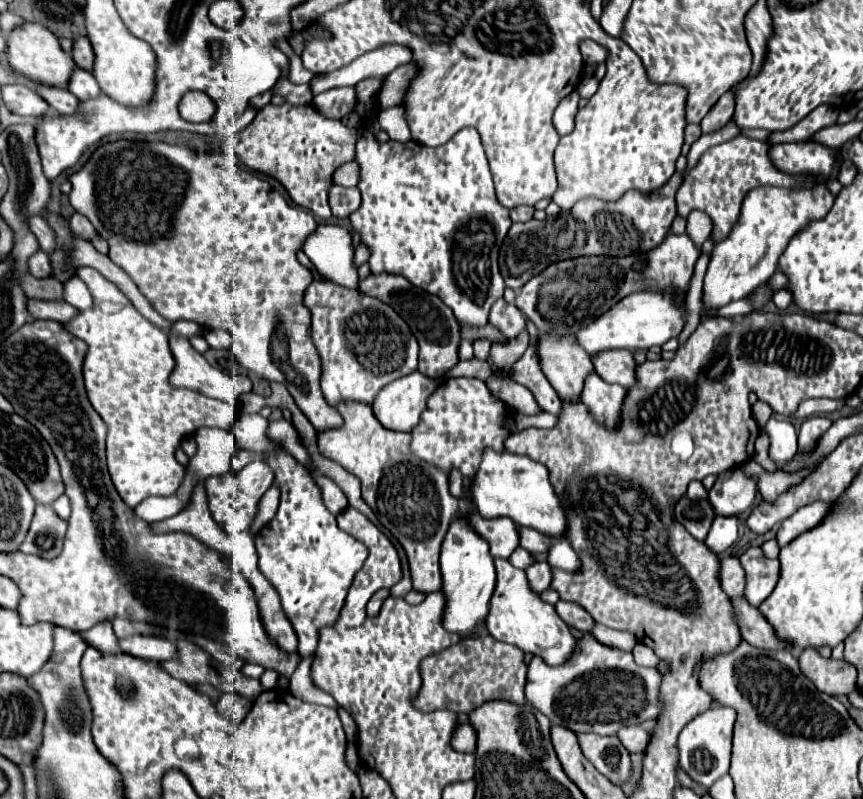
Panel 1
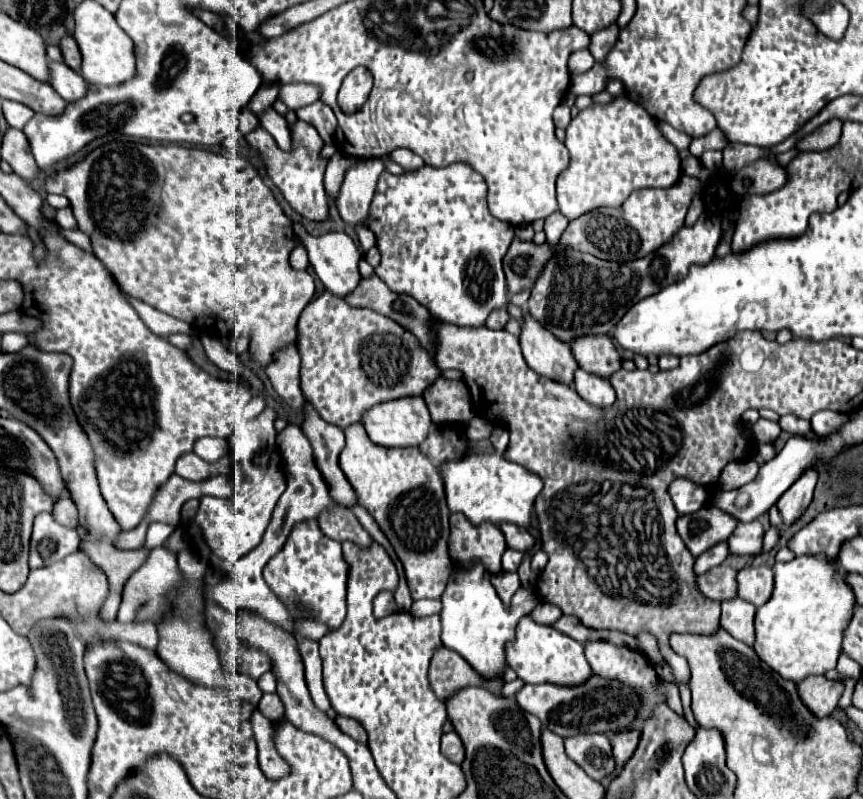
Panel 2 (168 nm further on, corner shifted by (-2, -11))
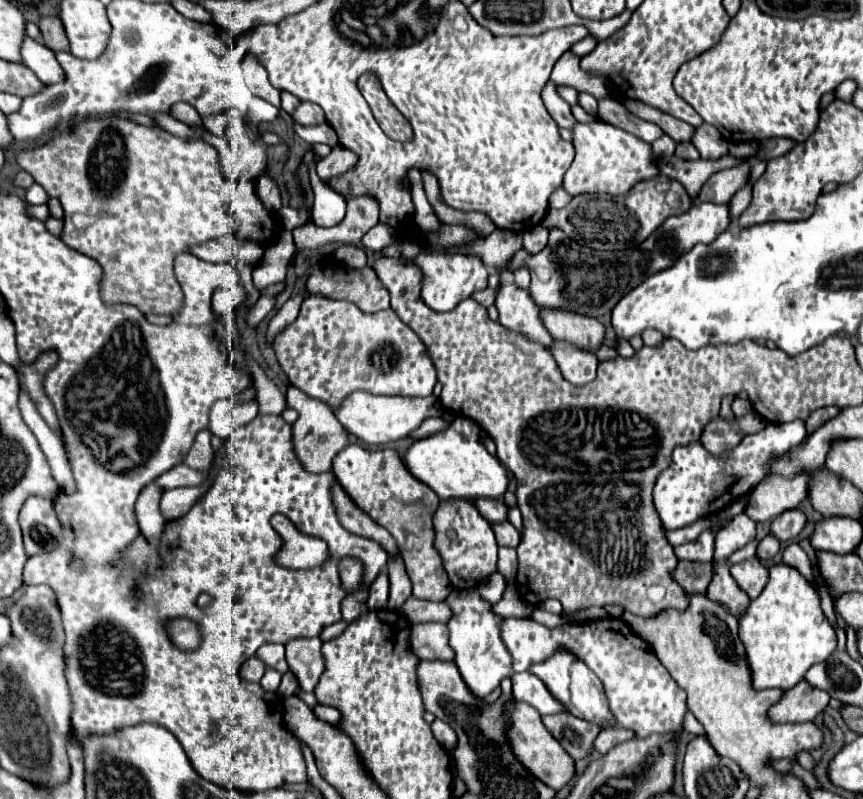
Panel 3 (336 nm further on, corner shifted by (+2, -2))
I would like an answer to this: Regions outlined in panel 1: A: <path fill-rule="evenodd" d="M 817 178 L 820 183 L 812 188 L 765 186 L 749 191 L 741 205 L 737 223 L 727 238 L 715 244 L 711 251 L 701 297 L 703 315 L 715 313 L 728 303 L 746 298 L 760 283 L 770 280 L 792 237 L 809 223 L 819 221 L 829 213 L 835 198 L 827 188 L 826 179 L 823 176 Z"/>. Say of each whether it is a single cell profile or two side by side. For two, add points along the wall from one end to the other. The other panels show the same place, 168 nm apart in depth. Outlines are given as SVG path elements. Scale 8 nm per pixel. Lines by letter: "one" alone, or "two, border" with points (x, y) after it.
A: one

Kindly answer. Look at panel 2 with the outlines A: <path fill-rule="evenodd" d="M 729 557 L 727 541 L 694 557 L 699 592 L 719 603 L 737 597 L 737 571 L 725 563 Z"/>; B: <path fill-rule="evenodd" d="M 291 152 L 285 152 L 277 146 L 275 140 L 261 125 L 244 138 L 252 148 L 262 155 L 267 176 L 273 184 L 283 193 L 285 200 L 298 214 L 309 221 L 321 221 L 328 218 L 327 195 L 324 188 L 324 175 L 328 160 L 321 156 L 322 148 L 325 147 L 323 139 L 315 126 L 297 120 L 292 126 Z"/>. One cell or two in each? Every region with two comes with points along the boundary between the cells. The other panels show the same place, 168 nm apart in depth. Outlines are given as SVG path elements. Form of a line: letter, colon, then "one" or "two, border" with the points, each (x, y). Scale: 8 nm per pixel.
A: two, border (725, 563), (716, 565), (704, 573), (696, 575)
B: one

